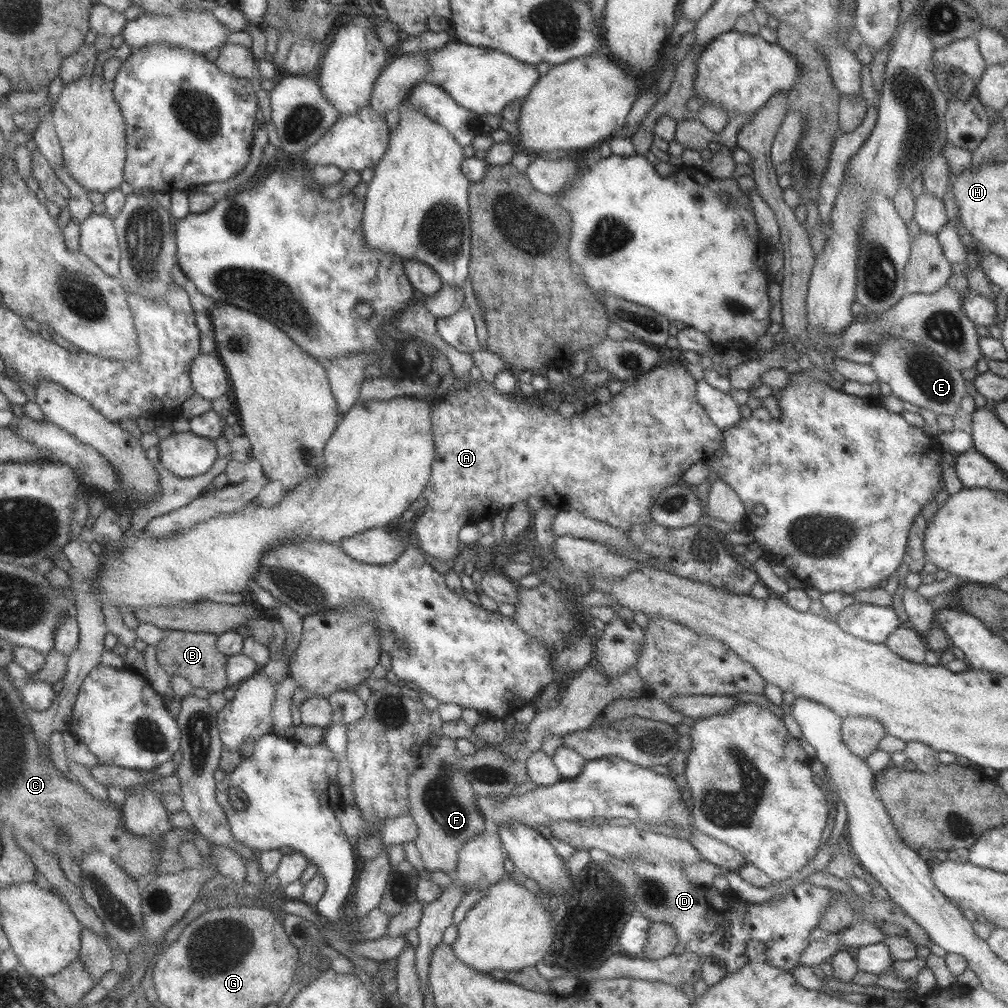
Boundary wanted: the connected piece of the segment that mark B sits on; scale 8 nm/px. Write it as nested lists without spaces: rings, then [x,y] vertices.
[[[163,629],[161,640],[156,644],[156,661],[167,674],[182,676],[192,687],[207,689],[210,694],[222,691],[229,686],[225,672],[227,656],[216,649],[216,638],[216,634],[203,631]]]

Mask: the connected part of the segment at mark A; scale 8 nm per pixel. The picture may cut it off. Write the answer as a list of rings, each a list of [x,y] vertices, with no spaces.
[[[674,362],[666,366],[650,369],[648,372],[641,374],[634,381],[627,381],[623,385],[623,391],[617,395],[611,396],[611,400],[607,403],[595,403],[591,407],[586,407],[579,414],[574,414],[565,419],[550,408],[549,404],[529,399],[528,404],[523,404],[518,395],[505,395],[497,392],[492,384],[485,383],[483,380],[471,381],[467,380],[463,390],[448,390],[445,401],[436,400],[432,404],[429,412],[429,425],[432,430],[434,457],[431,465],[429,479],[425,483],[421,498],[427,500],[427,505],[418,512],[417,519],[414,521],[415,536],[417,536],[417,544],[420,550],[429,554],[433,560],[439,562],[454,561],[460,553],[462,544],[458,539],[459,529],[469,522],[478,522],[488,520],[502,508],[502,506],[511,506],[513,503],[518,503],[525,500],[527,496],[541,496],[542,502],[547,502],[554,506],[557,511],[576,510],[584,517],[594,518],[595,521],[601,521],[620,531],[628,534],[631,525],[651,521],[649,509],[653,499],[661,493],[665,488],[681,482],[683,472],[693,463],[706,461],[719,452],[722,444],[722,433],[720,428],[713,425],[709,420],[705,410],[699,405],[696,398],[696,386],[691,374]]]

